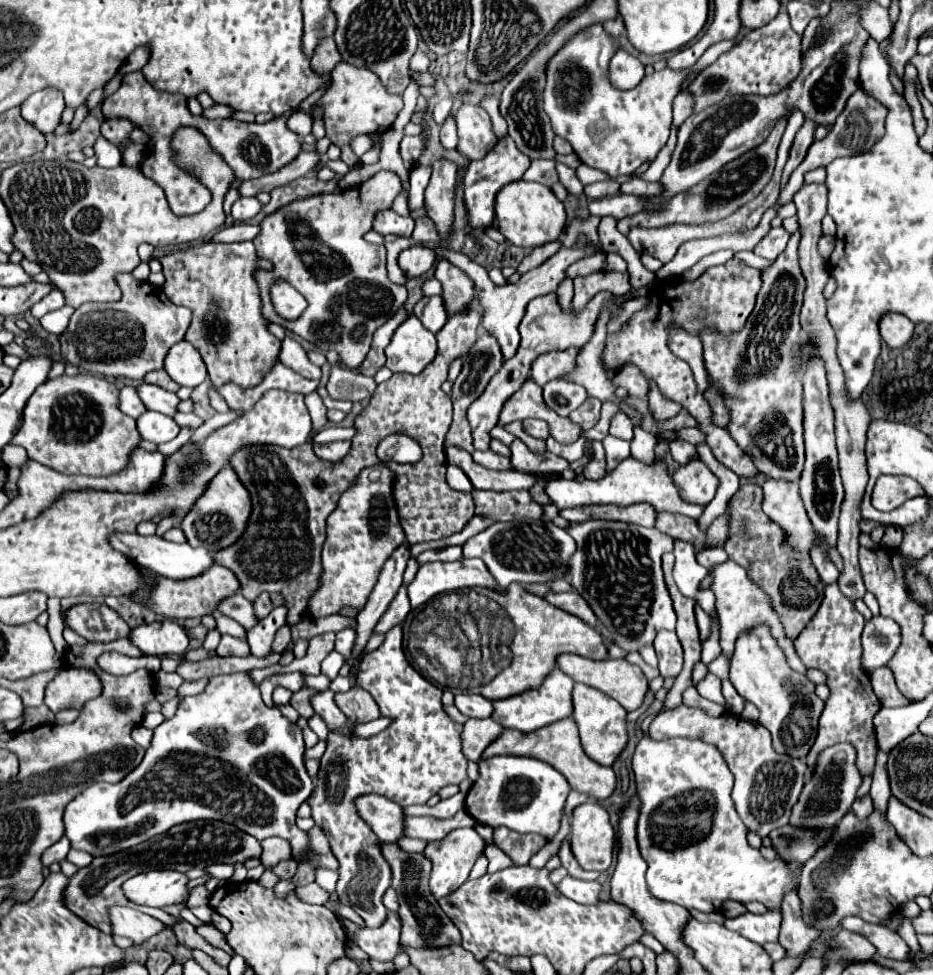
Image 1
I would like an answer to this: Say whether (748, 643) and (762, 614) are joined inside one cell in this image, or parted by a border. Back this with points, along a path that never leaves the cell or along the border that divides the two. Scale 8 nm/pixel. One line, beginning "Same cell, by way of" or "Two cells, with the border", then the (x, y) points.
Two cells, with the border (730, 661), (733, 657), (733, 648), (737, 638), (747, 630), (752, 630), (755, 626), (768, 626), (771, 629), (772, 637), (775, 637), (778, 645)

